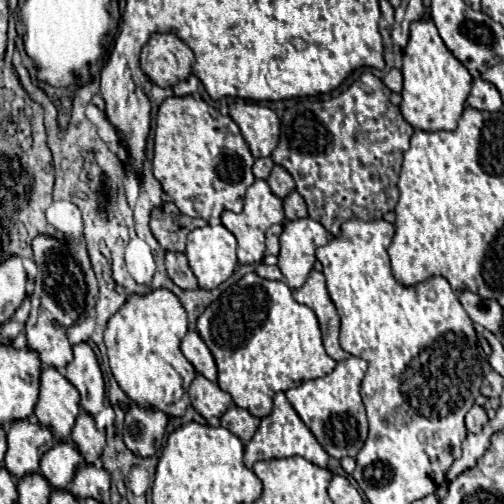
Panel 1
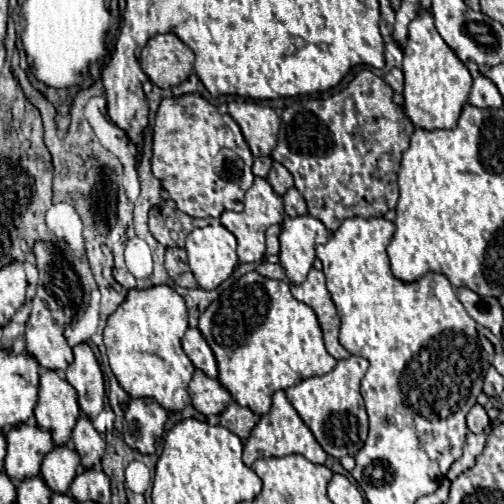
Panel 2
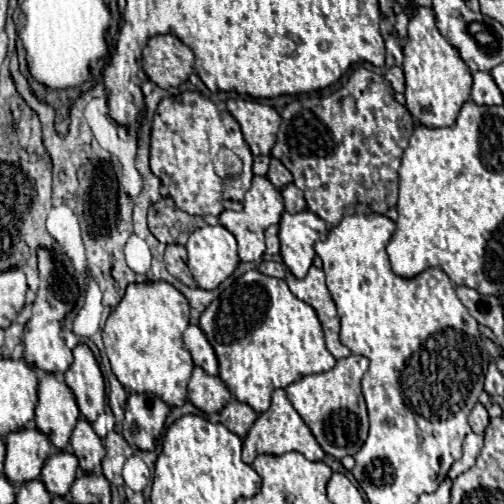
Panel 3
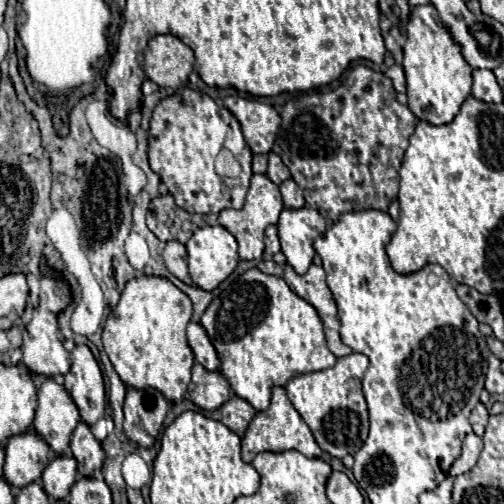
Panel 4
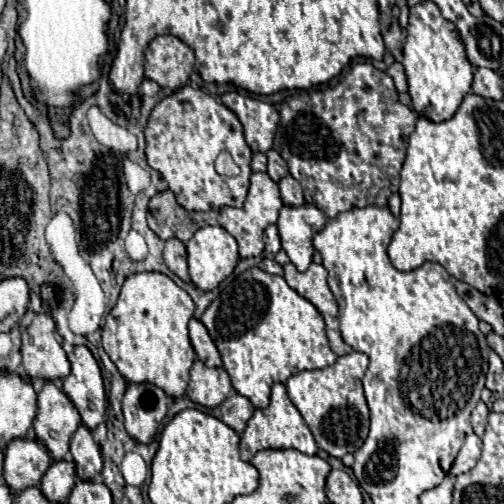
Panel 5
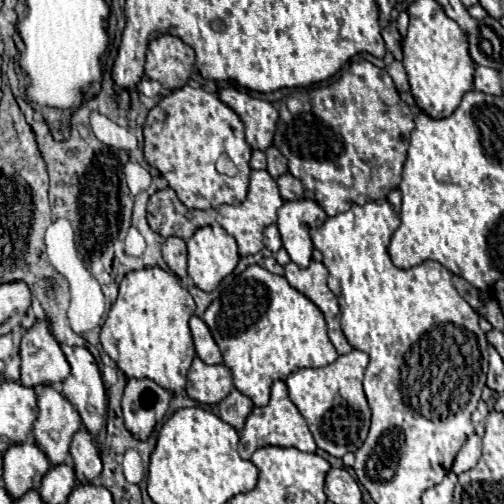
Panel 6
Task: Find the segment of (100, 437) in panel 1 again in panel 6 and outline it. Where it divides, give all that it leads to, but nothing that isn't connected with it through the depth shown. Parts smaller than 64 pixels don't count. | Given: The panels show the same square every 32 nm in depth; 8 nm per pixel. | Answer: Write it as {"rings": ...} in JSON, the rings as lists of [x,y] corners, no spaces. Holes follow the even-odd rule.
{"rings":[[[78,430],[74,434],[72,444],[70,444],[70,456],[72,456],[76,480],[80,484],[90,484],[100,476],[102,460],[100,460],[96,446],[94,446],[92,436],[86,430]]]}

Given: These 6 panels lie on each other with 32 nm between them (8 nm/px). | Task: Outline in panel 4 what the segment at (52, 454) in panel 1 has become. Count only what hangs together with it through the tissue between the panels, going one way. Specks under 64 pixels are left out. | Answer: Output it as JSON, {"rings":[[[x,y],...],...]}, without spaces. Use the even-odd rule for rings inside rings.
{"rings":[[[56,456],[50,460],[42,474],[42,488],[52,500],[66,500],[72,484],[76,482],[76,460]]]}

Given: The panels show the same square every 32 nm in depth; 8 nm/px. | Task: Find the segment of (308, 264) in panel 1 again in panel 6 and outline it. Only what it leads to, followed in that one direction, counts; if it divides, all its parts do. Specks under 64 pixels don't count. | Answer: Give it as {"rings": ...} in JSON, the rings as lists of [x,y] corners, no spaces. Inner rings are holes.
{"rings":[[[310,198],[286,200],[278,210],[278,230],[282,234],[282,244],[288,250],[292,262],[306,268],[312,260],[312,238],[310,228],[320,226],[326,220],[326,212]]]}

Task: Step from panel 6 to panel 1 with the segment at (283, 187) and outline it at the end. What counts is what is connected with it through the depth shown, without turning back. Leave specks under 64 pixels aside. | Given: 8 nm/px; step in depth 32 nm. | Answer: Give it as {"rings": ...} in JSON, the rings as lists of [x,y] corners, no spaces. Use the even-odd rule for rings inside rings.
{"rings":[[[292,190],[286,198],[284,198],[284,212],[286,212],[286,220],[296,220],[296,218],[306,218],[306,202],[304,198]]]}

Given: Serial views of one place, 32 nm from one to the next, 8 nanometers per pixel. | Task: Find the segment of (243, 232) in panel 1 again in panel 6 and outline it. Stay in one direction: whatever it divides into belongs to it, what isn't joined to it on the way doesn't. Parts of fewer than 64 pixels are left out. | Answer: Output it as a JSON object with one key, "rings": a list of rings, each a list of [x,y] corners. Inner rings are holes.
{"rings":[[[252,170],[250,174],[250,188],[248,188],[248,196],[244,202],[236,204],[236,206],[228,206],[222,204],[218,208],[218,224],[234,236],[236,244],[238,244],[238,252],[240,256],[248,256],[248,254],[256,254],[264,248],[262,238],[264,238],[264,228],[276,222],[276,212],[278,208],[284,204],[276,180],[266,172],[266,170]]]}

